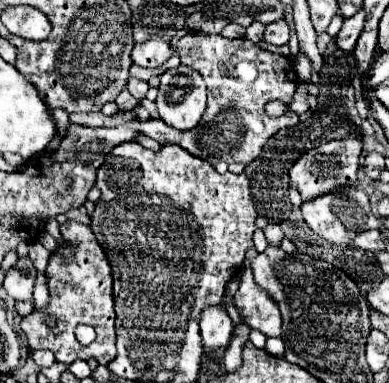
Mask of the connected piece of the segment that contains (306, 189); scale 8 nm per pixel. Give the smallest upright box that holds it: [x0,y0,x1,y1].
[290,138,362,202]

